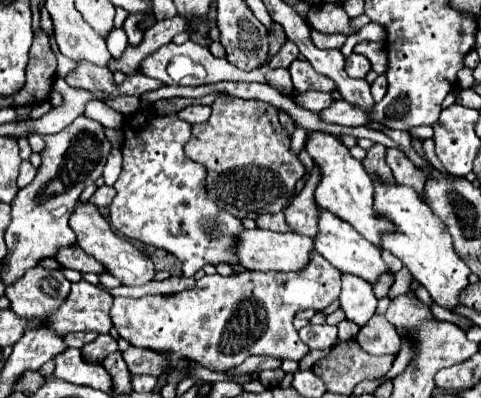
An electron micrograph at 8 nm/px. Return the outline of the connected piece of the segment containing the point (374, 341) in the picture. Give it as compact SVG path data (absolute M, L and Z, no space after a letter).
M373 315L373 319L359 331L359 345L373 355L389 355L399 351L401 339L383 315Z

